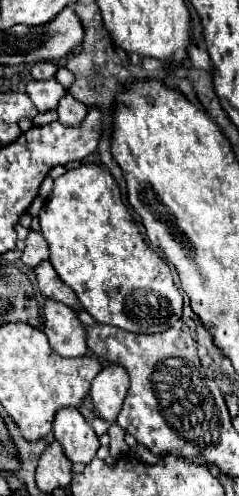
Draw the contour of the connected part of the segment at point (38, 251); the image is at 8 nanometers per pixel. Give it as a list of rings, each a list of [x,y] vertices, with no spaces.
[[[29,229],[29,235],[25,239],[25,249],[23,249],[23,255],[21,255],[21,261],[27,265],[27,267],[35,267],[39,265],[39,261],[43,259],[49,259],[49,249],[45,245],[45,239],[41,235],[41,231],[35,231],[35,229]]]

